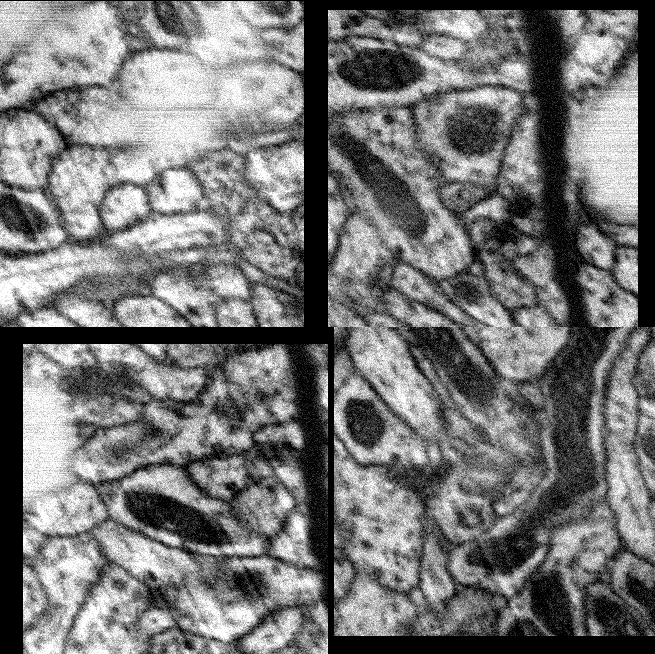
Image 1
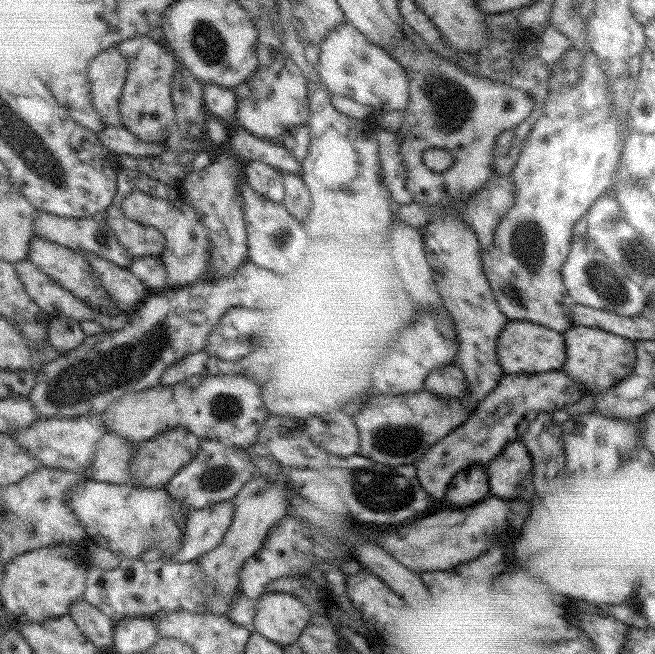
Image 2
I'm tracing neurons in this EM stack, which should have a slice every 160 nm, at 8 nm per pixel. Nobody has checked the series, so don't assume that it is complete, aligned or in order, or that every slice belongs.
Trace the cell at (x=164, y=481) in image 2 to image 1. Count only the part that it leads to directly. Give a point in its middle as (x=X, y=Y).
(x=264, y=507)

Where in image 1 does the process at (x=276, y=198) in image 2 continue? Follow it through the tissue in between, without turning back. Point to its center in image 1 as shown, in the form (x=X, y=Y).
(x=596, y=246)

